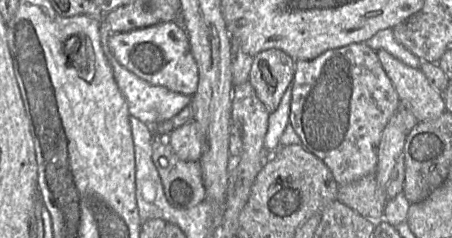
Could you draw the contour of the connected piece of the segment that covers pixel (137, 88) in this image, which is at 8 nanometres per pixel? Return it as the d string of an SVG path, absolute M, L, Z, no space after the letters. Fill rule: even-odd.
M105 21L100 26L101 44L106 58L108 59L115 81L128 104L129 114L140 119L145 124L155 127L176 116L183 108L191 104L192 97L169 90L164 86L150 84L136 74L122 66L111 52L108 39L112 34L105 26Z

